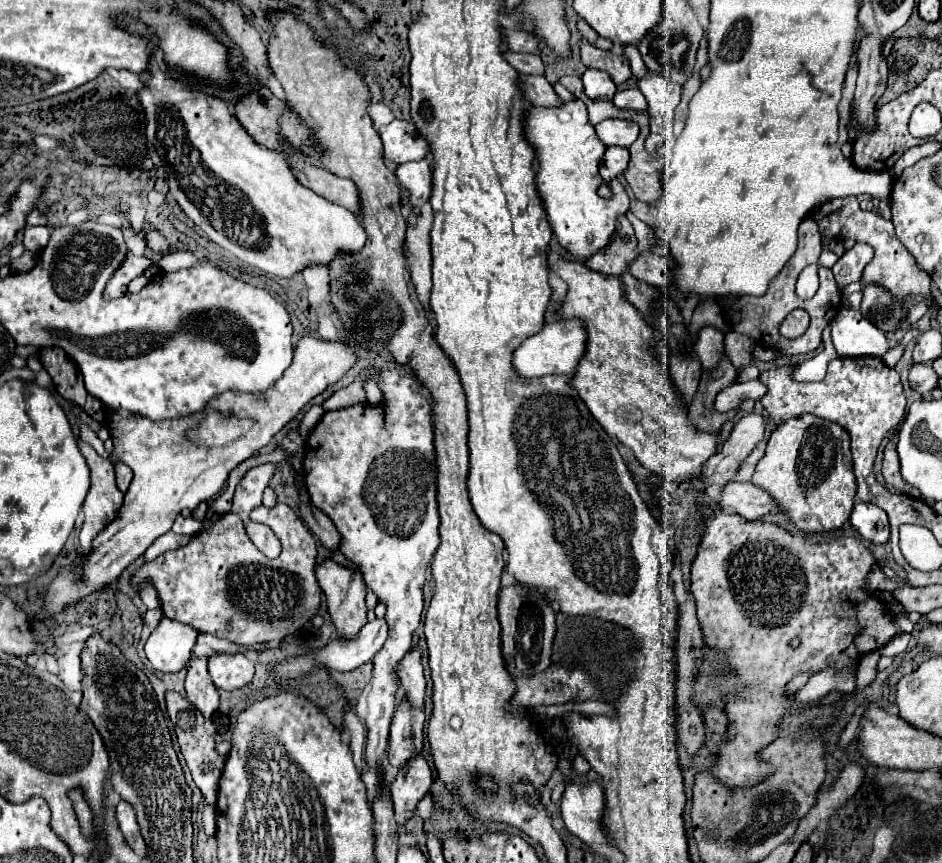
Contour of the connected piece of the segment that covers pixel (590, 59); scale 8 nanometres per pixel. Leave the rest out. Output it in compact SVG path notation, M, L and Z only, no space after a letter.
M586 40L580 44L580 50L582 50L582 62L588 68L596 68L596 70L608 72L616 86L624 84L626 80L632 78L630 62L628 62L628 58L624 54L618 54L618 52L612 52L612 50L608 50L608 52L606 50L598 50Z

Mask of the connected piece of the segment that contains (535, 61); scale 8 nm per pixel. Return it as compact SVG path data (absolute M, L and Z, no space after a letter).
M504 52L506 62L512 64L512 68L516 68L522 74L544 74L544 64L538 56L534 54L520 54L520 52Z

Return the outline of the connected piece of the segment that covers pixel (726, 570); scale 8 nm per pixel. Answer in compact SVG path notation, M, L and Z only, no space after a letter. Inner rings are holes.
M724 510L710 514L698 556L692 564L690 592L696 600L704 640L718 650L728 652L730 666L736 668L742 682L748 684L746 692L732 690L728 694L726 714L730 718L730 736L728 744L722 744L712 768L722 782L728 782L728 786L746 786L760 782L760 778L772 772L772 768L758 760L756 754L776 738L776 722L780 716L798 708L794 696L786 696L786 684L794 674L816 674L828 666L852 666L862 654L878 650L892 636L900 634L900 628L886 606L878 602L874 594L864 590L864 576L872 564L874 558L870 550L856 538L822 540L814 544L772 524L742 522L738 514L726 514ZM794 636L800 636L802 642L796 648L790 644Z

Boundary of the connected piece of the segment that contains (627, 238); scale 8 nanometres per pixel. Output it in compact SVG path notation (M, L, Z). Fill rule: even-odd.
M620 216L616 224L616 232L612 236L612 242L602 248L598 254L590 256L586 260L586 266L600 274L622 274L626 272L628 264L636 258L636 238L630 222Z

